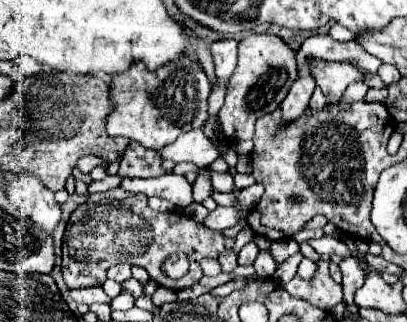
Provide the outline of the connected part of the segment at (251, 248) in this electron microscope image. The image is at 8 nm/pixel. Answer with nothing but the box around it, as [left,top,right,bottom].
[237,241,259,266]

